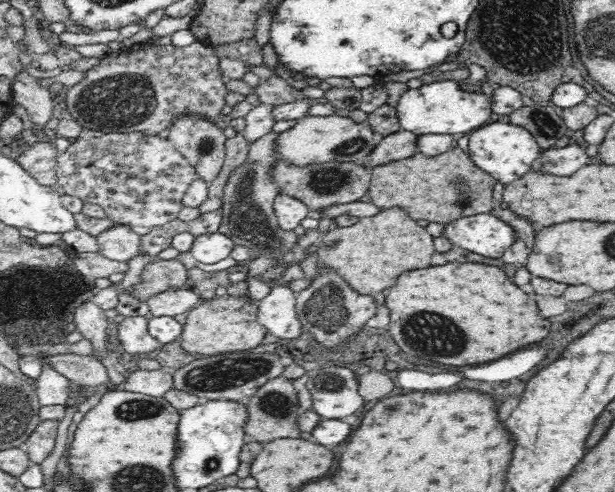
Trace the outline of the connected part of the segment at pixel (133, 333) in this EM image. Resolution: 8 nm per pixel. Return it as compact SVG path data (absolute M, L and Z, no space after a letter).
M145 316L124 318L119 324L117 337L122 351L131 355L151 353L161 347L159 341L149 334Z

